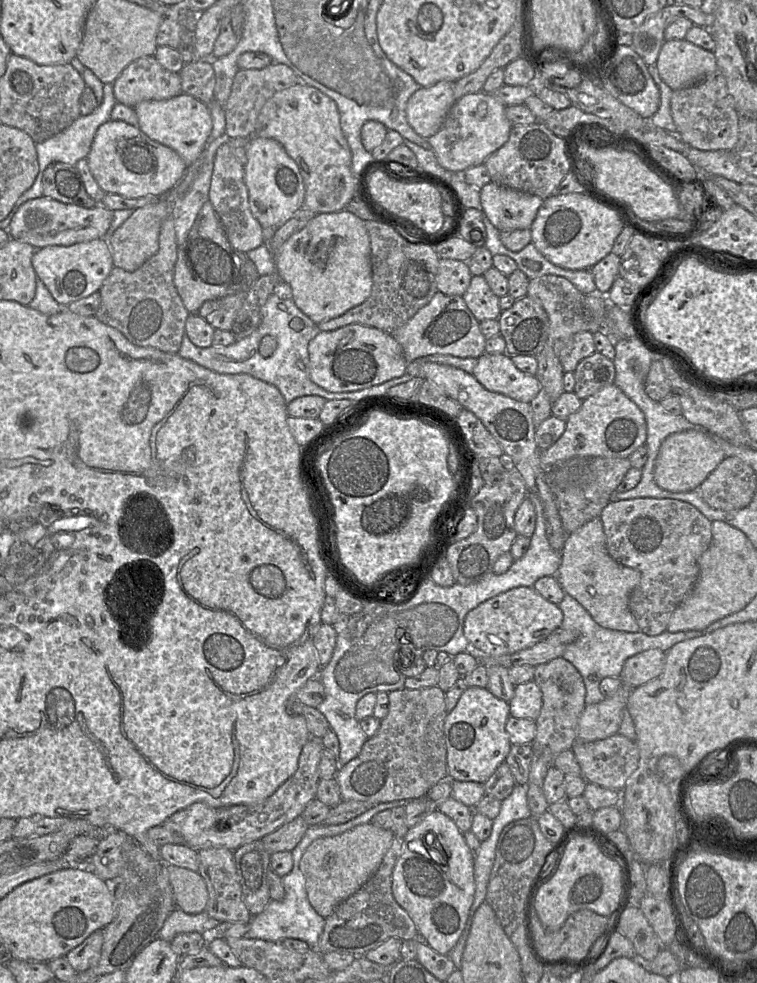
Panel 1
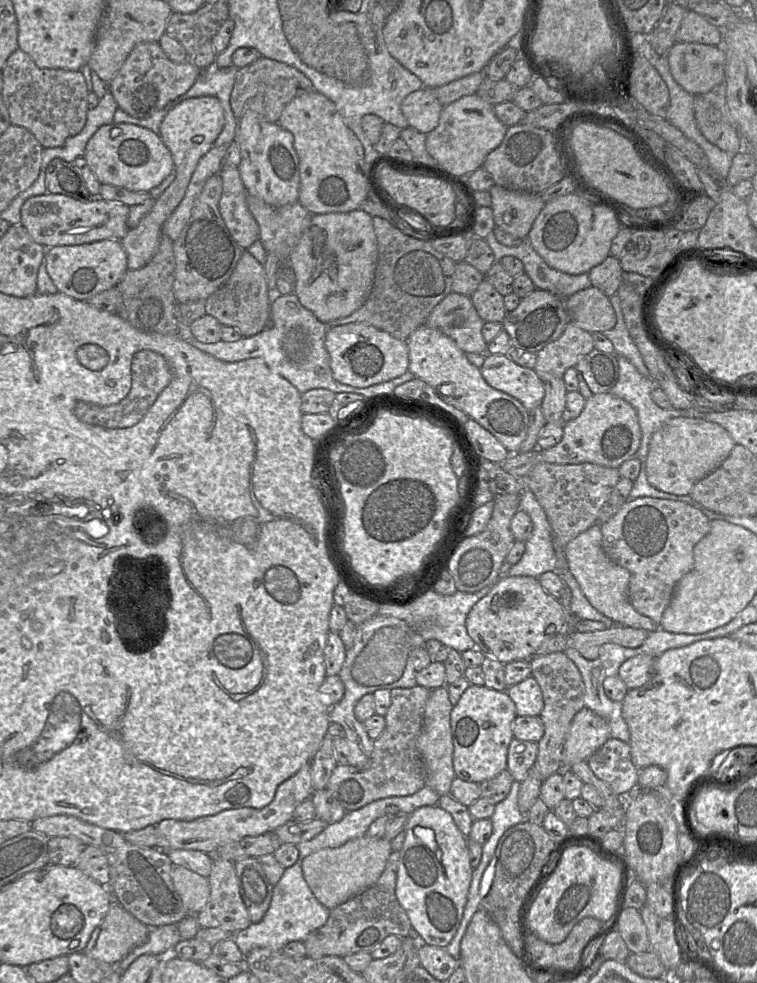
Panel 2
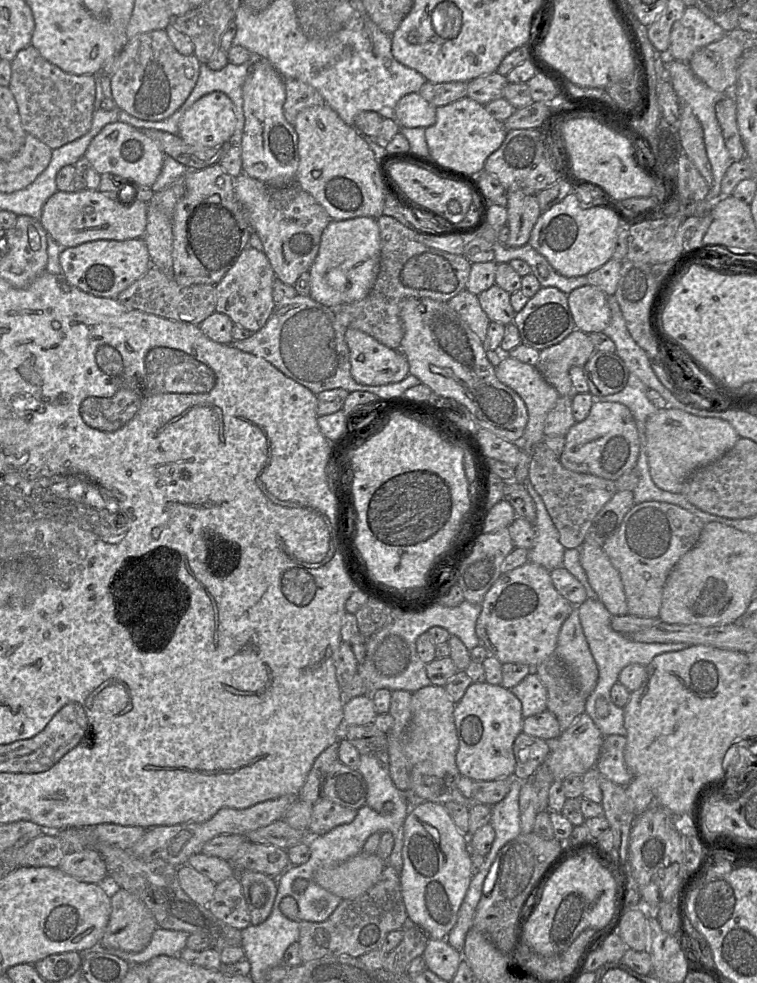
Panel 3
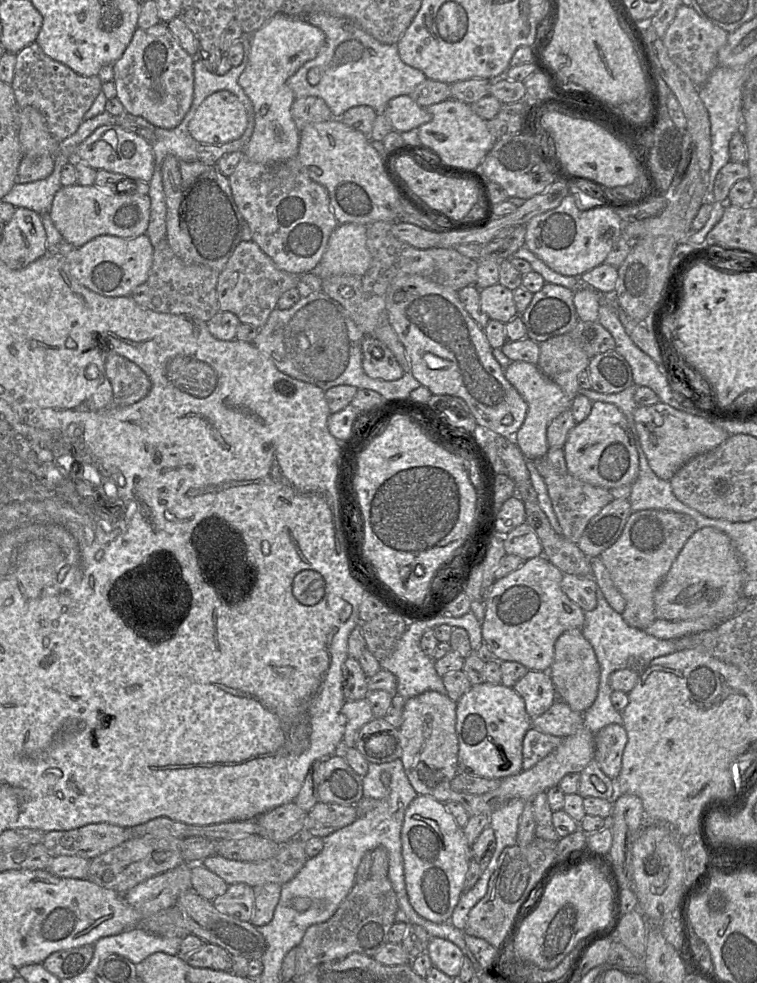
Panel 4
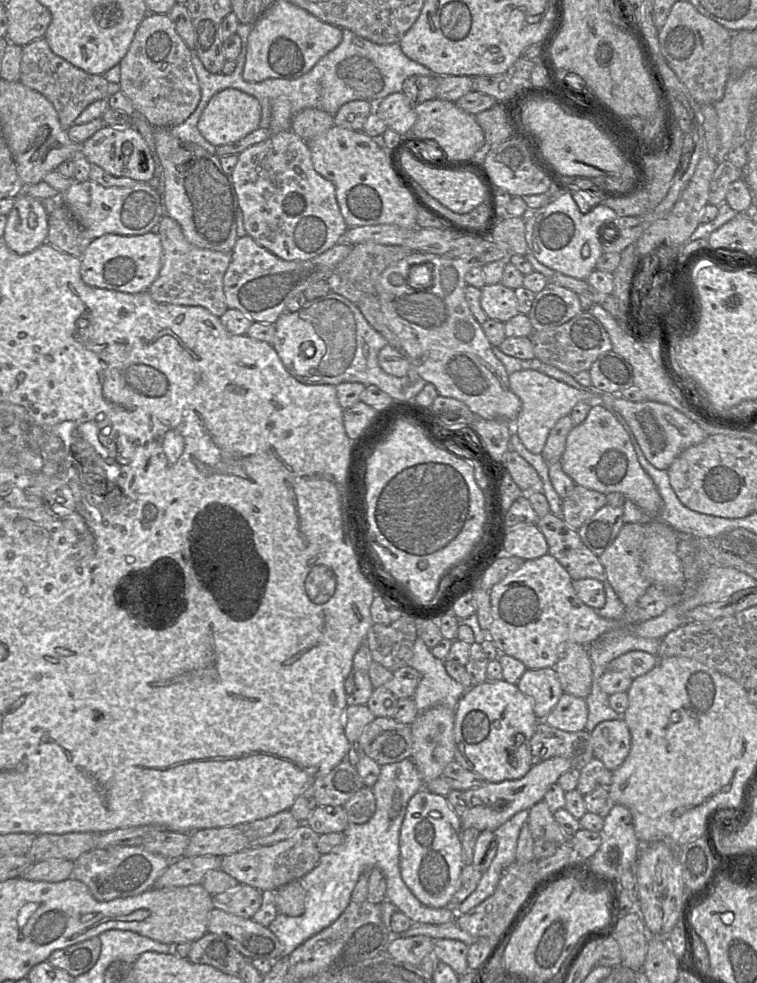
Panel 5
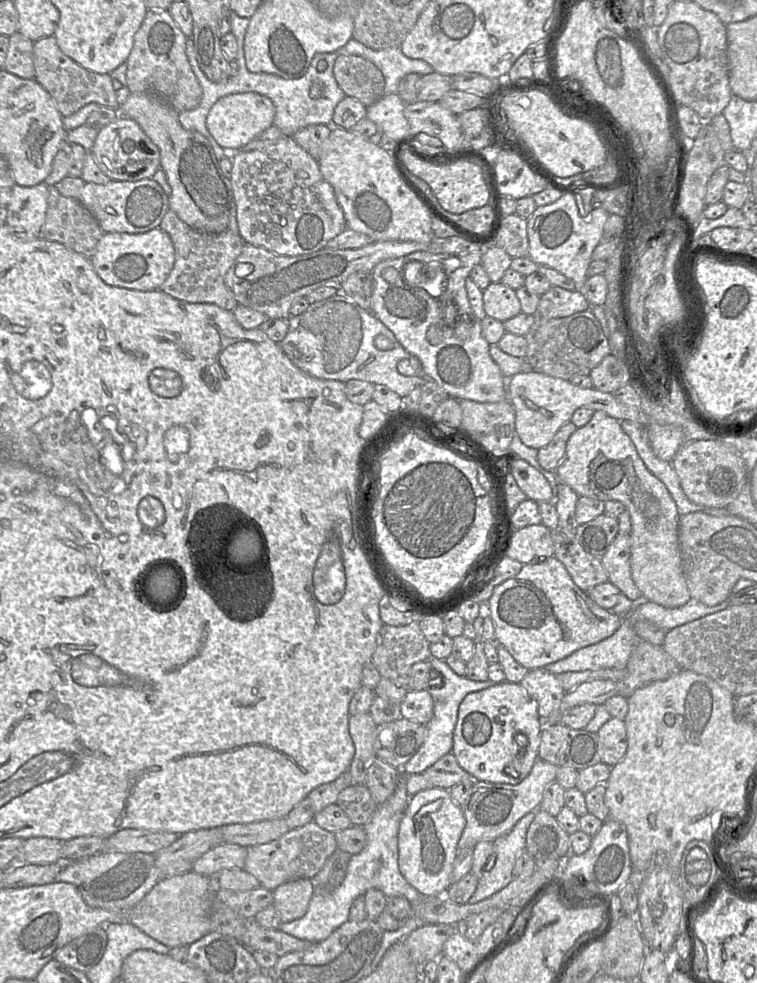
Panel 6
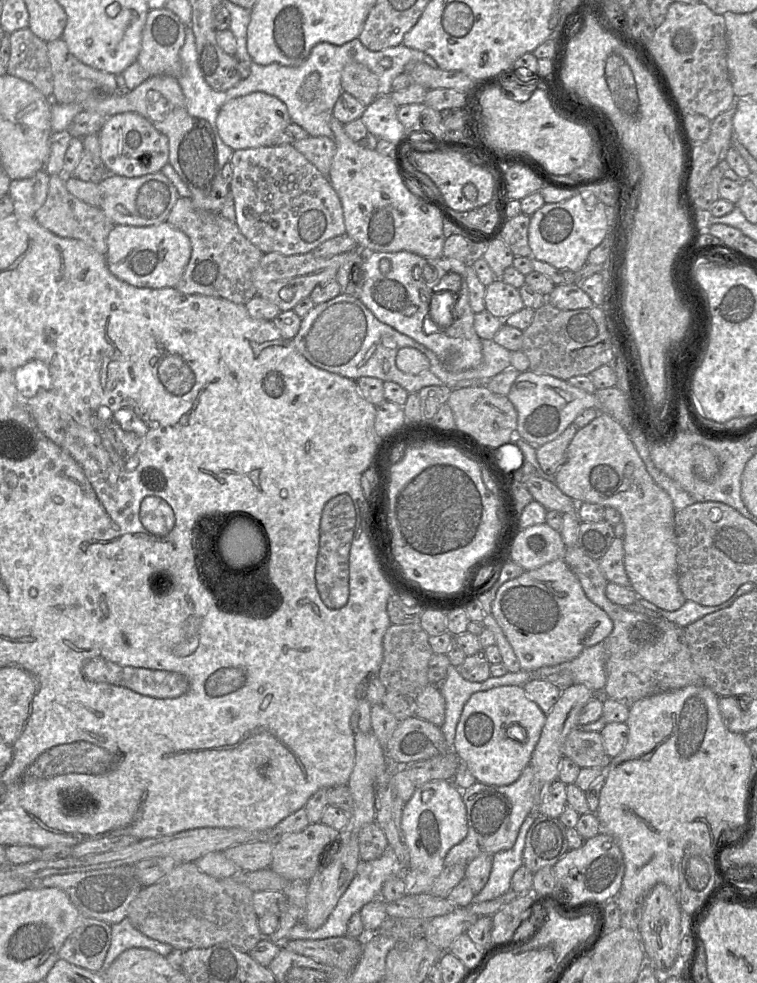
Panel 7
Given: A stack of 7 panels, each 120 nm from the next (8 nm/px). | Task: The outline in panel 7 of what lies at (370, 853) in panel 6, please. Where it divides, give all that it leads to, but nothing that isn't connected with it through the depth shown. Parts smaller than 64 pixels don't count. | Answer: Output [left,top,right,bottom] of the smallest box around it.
[288,846,404,940]

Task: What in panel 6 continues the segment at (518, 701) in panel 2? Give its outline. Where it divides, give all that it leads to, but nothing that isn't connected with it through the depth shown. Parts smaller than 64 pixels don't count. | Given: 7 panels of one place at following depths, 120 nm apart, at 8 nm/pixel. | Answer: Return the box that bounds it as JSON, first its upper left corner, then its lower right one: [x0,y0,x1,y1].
[520,668,566,719]

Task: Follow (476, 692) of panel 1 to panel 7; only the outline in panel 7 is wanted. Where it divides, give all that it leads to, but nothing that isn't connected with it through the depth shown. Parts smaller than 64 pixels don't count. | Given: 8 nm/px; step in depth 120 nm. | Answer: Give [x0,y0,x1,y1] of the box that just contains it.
[452,686,546,786]

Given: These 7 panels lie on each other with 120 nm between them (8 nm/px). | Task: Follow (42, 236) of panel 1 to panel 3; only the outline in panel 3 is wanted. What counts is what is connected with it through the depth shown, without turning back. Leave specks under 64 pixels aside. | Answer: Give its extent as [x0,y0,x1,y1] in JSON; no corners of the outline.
[40,188,148,247]

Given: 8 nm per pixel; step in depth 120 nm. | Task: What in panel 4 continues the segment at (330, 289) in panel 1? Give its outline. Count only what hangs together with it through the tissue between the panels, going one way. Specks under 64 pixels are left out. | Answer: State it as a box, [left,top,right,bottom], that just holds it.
[313,224,371,279]

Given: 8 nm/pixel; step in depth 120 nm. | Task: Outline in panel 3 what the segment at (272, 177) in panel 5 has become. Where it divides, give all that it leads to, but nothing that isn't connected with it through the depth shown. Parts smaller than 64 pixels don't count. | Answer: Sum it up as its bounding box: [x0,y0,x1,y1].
[234,173,332,286]

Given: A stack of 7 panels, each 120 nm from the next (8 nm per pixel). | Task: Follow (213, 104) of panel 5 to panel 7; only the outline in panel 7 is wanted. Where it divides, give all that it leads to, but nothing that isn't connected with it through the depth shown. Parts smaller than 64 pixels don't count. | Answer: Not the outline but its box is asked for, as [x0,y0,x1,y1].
[216,92,291,151]

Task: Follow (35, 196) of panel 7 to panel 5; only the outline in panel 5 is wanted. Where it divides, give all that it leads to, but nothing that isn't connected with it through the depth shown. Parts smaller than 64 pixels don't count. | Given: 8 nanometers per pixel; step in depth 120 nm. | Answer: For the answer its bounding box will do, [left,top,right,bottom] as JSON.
[2,194,48,255]

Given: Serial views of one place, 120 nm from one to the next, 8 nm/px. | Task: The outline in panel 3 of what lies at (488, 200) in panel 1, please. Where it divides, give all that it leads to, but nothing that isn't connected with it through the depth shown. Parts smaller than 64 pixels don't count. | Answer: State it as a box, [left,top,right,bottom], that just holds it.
[506,191,541,247]

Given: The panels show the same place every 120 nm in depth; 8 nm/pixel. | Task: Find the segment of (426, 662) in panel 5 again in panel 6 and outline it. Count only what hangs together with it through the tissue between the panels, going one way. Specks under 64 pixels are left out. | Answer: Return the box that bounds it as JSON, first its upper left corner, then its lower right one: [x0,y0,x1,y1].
[401,656,496,775]

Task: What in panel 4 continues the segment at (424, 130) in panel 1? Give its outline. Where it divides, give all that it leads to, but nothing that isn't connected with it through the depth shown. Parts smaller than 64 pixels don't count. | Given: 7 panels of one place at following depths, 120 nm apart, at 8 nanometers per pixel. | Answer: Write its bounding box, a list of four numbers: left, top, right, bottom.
[384,95,432,133]

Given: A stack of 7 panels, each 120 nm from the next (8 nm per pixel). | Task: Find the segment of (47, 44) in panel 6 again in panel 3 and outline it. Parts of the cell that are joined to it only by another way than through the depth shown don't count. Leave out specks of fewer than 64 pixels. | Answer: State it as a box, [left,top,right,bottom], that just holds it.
[8,45,95,150]

